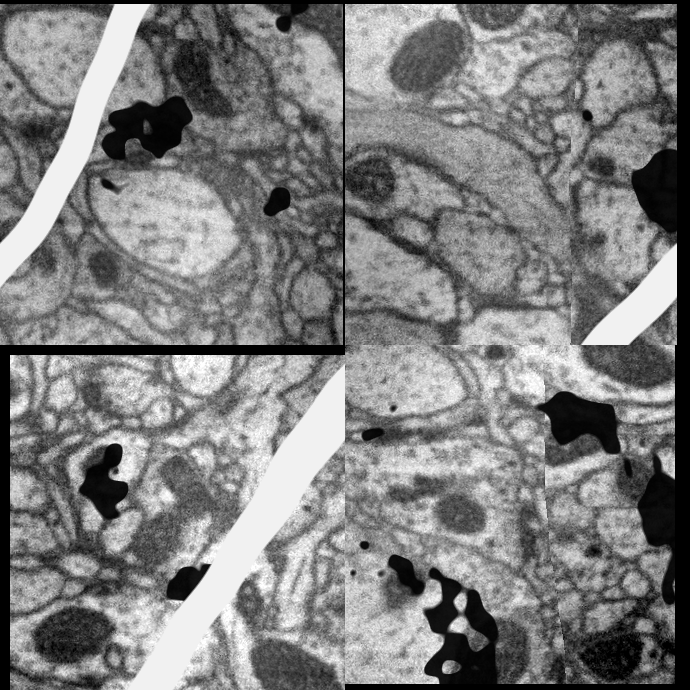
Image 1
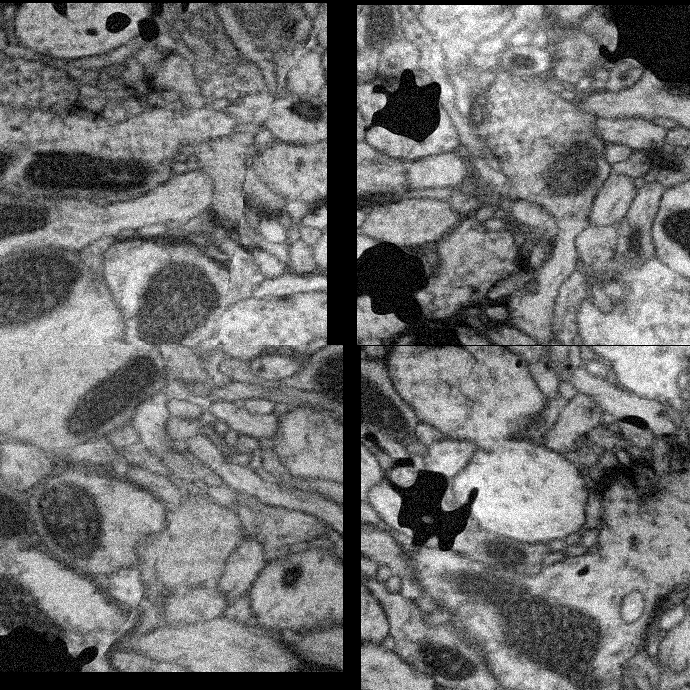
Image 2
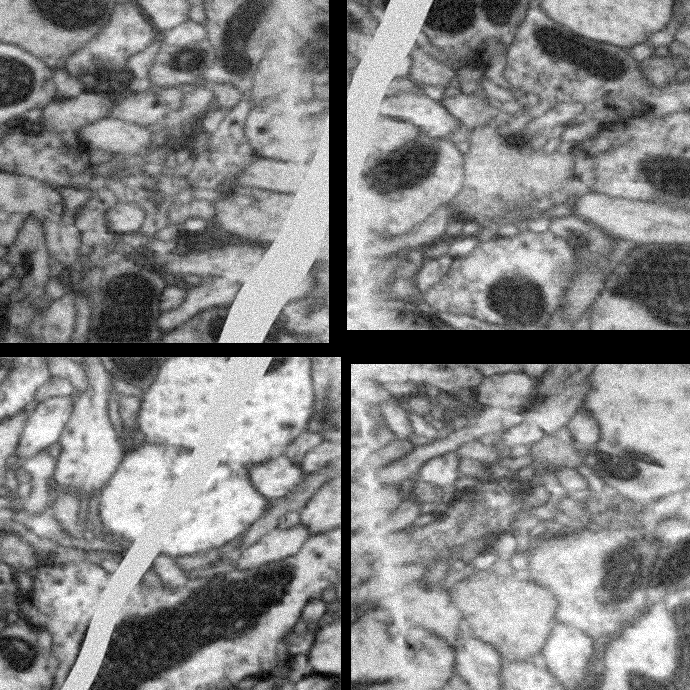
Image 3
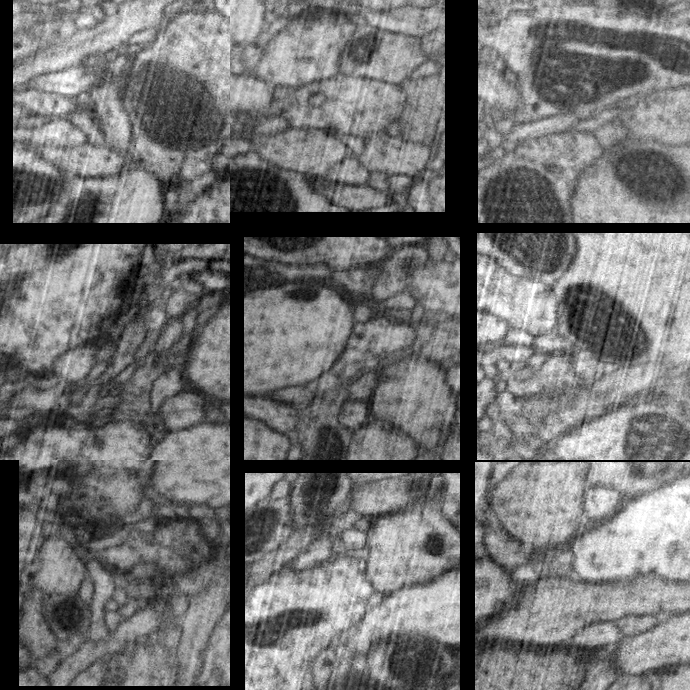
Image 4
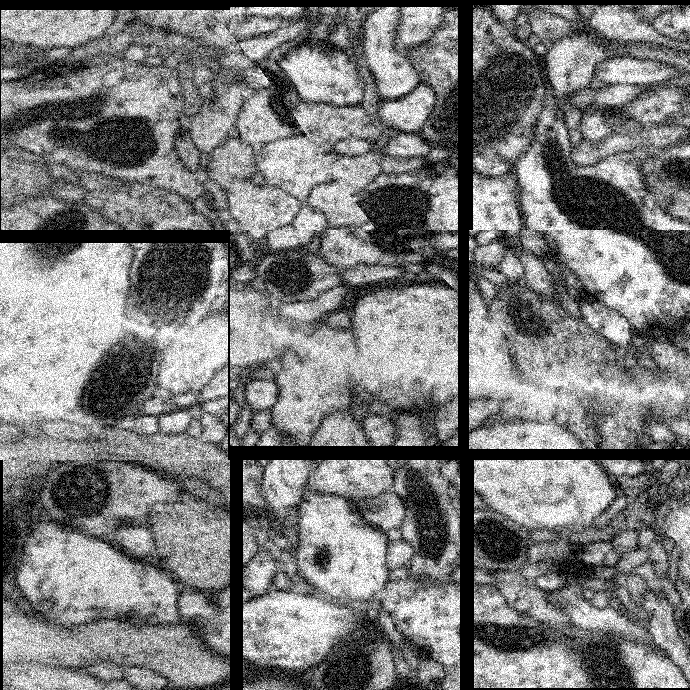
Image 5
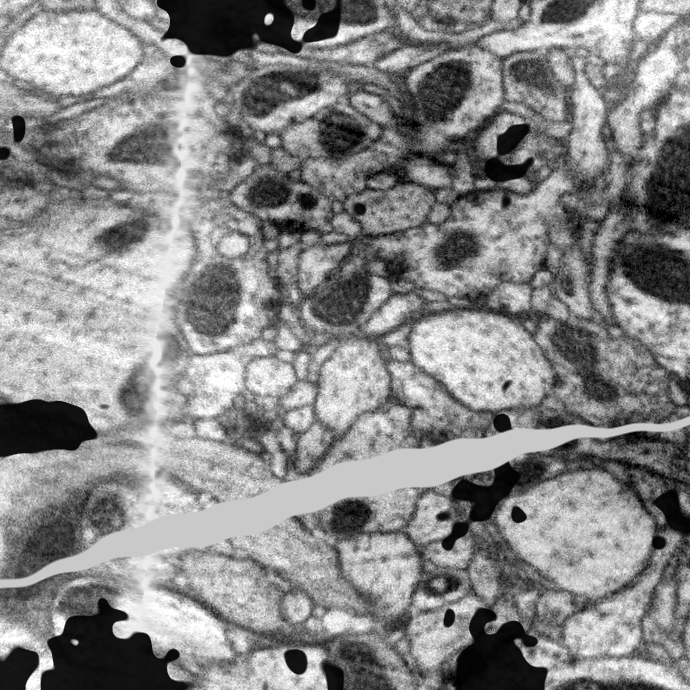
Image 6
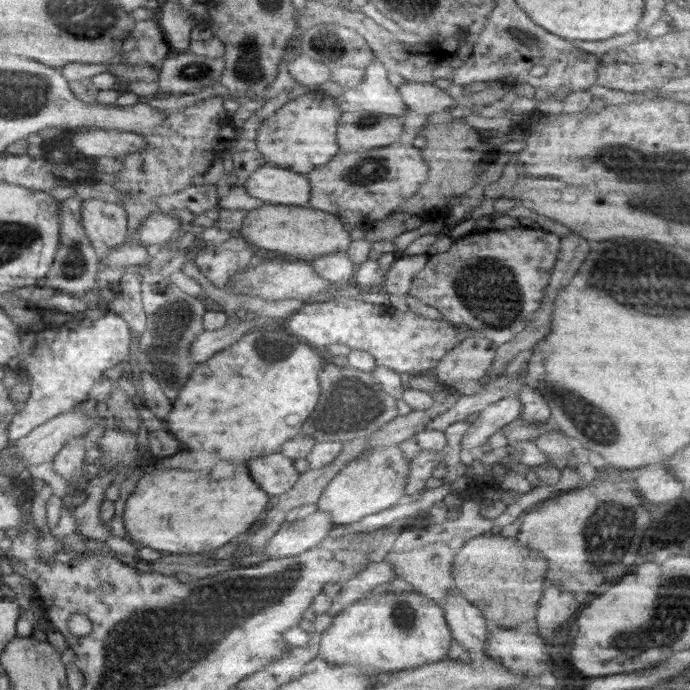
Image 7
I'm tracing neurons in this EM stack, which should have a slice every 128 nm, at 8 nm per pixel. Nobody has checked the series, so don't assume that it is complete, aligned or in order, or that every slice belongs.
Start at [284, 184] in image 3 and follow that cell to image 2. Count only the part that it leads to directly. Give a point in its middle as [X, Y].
[447, 170]

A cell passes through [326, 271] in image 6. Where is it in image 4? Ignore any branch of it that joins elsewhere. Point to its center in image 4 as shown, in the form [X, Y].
[354, 198]

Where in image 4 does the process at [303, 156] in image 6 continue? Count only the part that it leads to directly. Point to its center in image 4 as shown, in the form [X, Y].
[369, 53]

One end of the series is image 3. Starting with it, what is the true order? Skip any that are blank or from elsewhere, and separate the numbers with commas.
3, 7, 2, 4, 5, 1, 6

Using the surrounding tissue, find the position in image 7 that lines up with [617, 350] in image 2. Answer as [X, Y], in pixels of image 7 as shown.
[93, 363]

